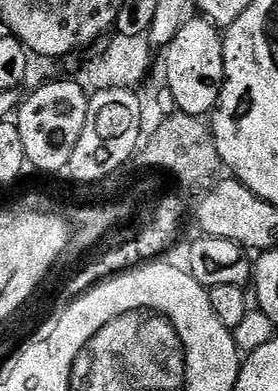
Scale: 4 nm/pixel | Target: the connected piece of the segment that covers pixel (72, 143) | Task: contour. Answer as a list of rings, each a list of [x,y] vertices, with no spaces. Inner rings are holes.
[[[77,80],[46,82],[21,99],[16,111],[16,125],[20,144],[24,144],[24,156],[31,167],[34,165],[46,174],[58,174],[61,170],[63,173],[69,167],[80,132],[84,132],[89,103],[87,91]]]

